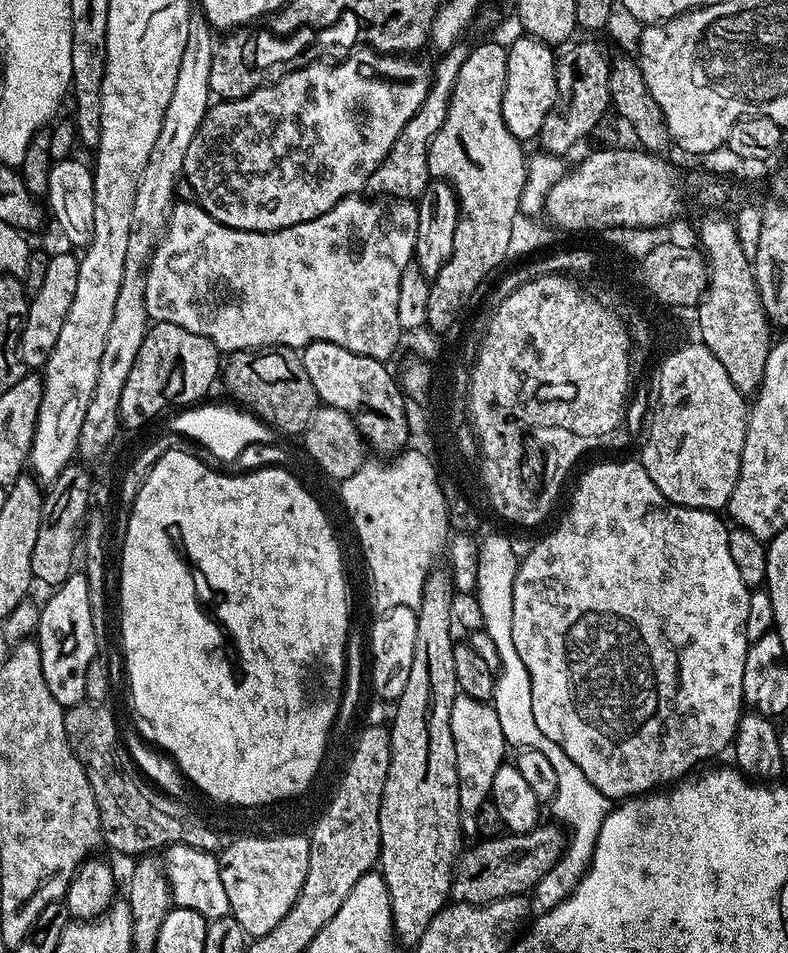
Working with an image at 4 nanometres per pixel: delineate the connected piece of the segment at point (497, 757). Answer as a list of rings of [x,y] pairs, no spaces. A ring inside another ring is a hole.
[[[457,694],[454,698],[454,706],[450,710],[450,730],[454,734],[460,783],[460,825],[465,833],[470,834],[476,828],[476,811],[489,803],[494,774],[498,774],[500,765],[506,760],[506,745],[502,726],[498,726],[498,714],[491,703],[463,694]]]

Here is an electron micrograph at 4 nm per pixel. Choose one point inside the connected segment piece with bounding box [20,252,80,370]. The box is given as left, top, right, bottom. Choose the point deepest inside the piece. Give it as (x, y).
(47, 308)

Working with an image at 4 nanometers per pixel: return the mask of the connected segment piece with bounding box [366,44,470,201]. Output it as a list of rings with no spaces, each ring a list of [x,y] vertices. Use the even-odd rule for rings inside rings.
[[[456,44],[437,62],[436,68],[434,64],[431,69],[432,84],[428,88],[422,106],[418,106],[418,110],[410,118],[410,122],[406,122],[406,126],[402,126],[402,134],[398,134],[394,146],[390,146],[390,150],[384,161],[378,166],[378,170],[374,170],[374,174],[370,174],[366,185],[369,193],[379,194],[384,198],[415,201],[427,191],[430,183],[428,151],[432,145],[432,139],[436,137],[438,130],[442,130],[442,122],[446,122],[452,91],[458,82],[458,72],[462,70],[462,62],[466,62],[469,51],[469,45]]]

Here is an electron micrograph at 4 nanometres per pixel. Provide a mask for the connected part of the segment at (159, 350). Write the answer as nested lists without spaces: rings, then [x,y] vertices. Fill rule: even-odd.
[[[174,322],[153,323],[142,342],[142,350],[138,350],[138,358],[134,358],[130,378],[122,386],[121,425],[125,429],[140,428],[171,404],[192,406],[203,401],[221,372],[222,353],[213,340]]]

